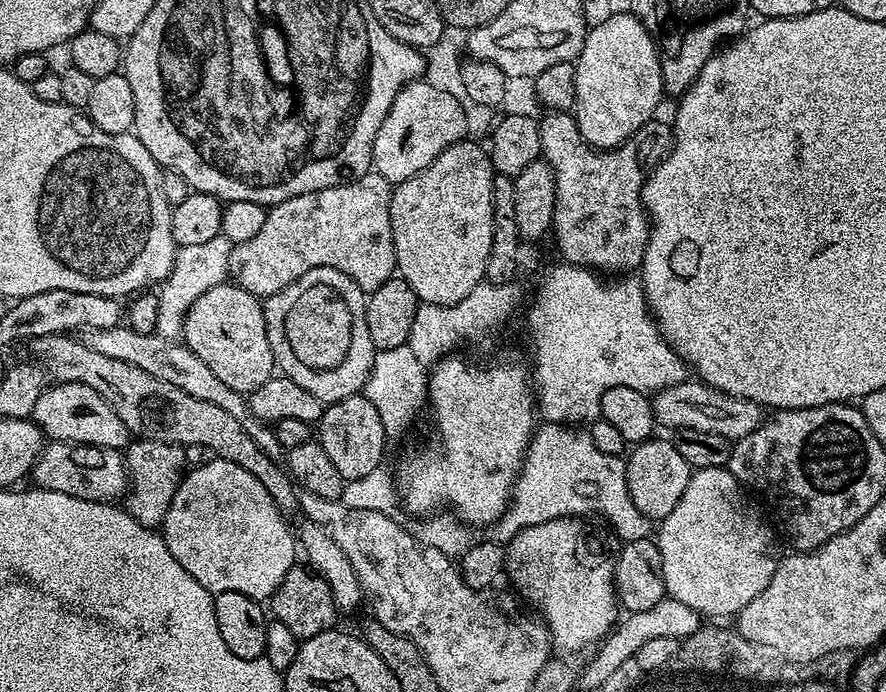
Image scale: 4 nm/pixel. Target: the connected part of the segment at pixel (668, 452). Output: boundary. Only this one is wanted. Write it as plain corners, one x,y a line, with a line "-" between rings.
649,438
643,444
635,445
627,453
626,471
628,473
628,493
641,517
648,516
655,522
662,522
678,506
678,498
686,494
686,486
692,477
693,468
686,458
678,454
675,443
671,439
656,440

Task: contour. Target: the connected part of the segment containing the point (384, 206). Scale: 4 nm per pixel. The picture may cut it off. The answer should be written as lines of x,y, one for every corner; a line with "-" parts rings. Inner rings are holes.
365,174
351,182
341,182
334,188
307,192
267,209
262,230
250,242
233,244
229,255
227,275
240,288
267,298
282,291
311,268
333,268
346,274
365,294
371,294
382,282
393,279
396,267
396,247
392,237
392,188
388,180
375,174

